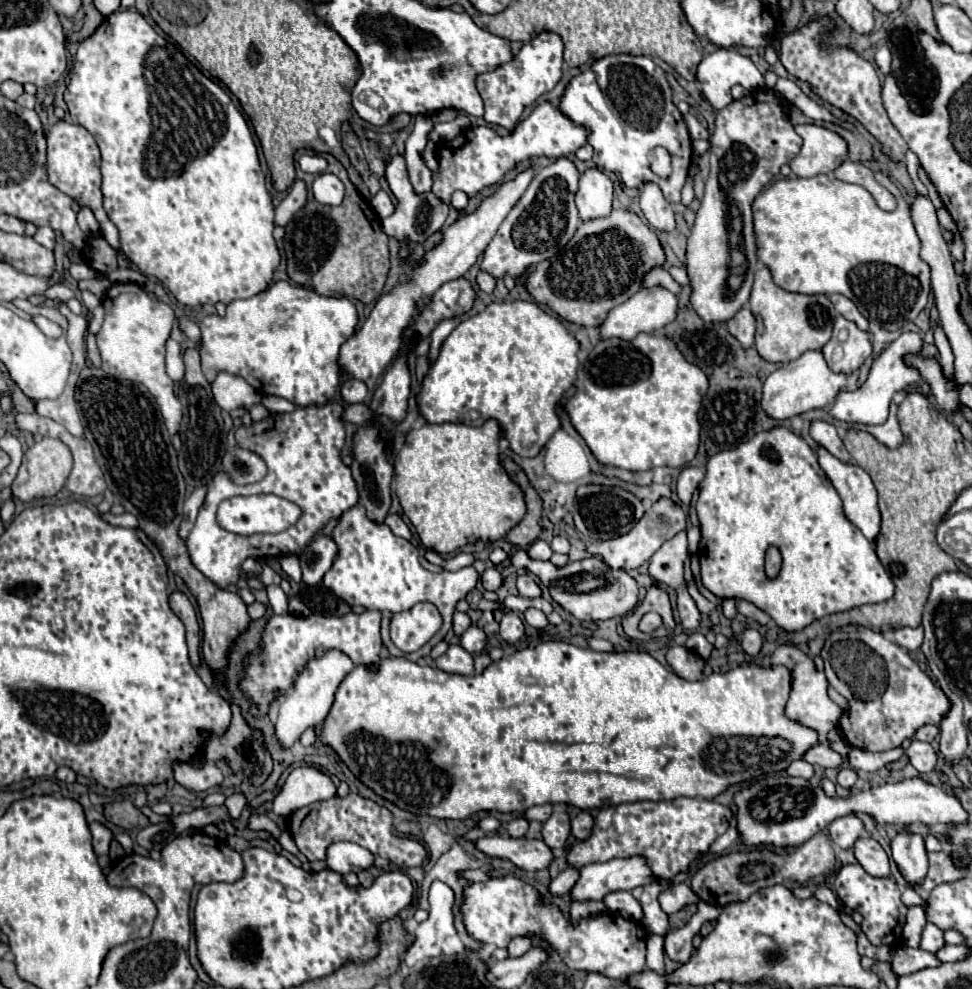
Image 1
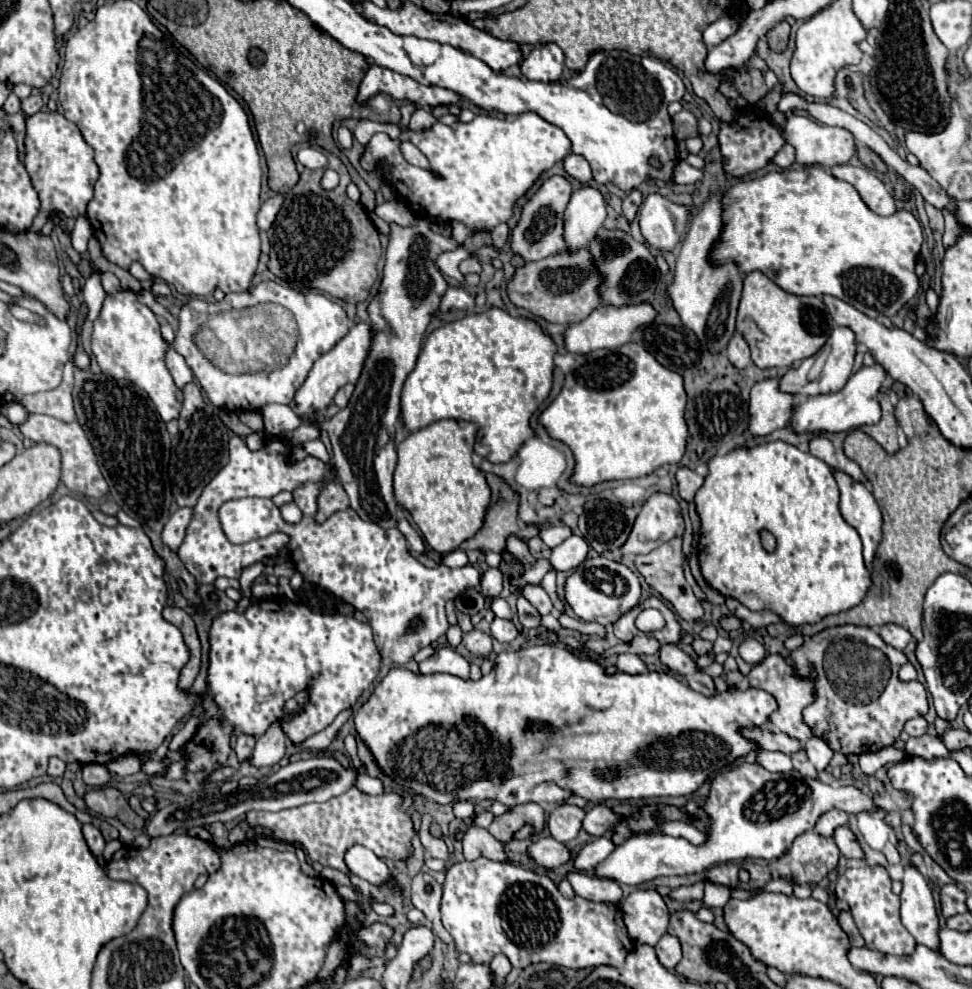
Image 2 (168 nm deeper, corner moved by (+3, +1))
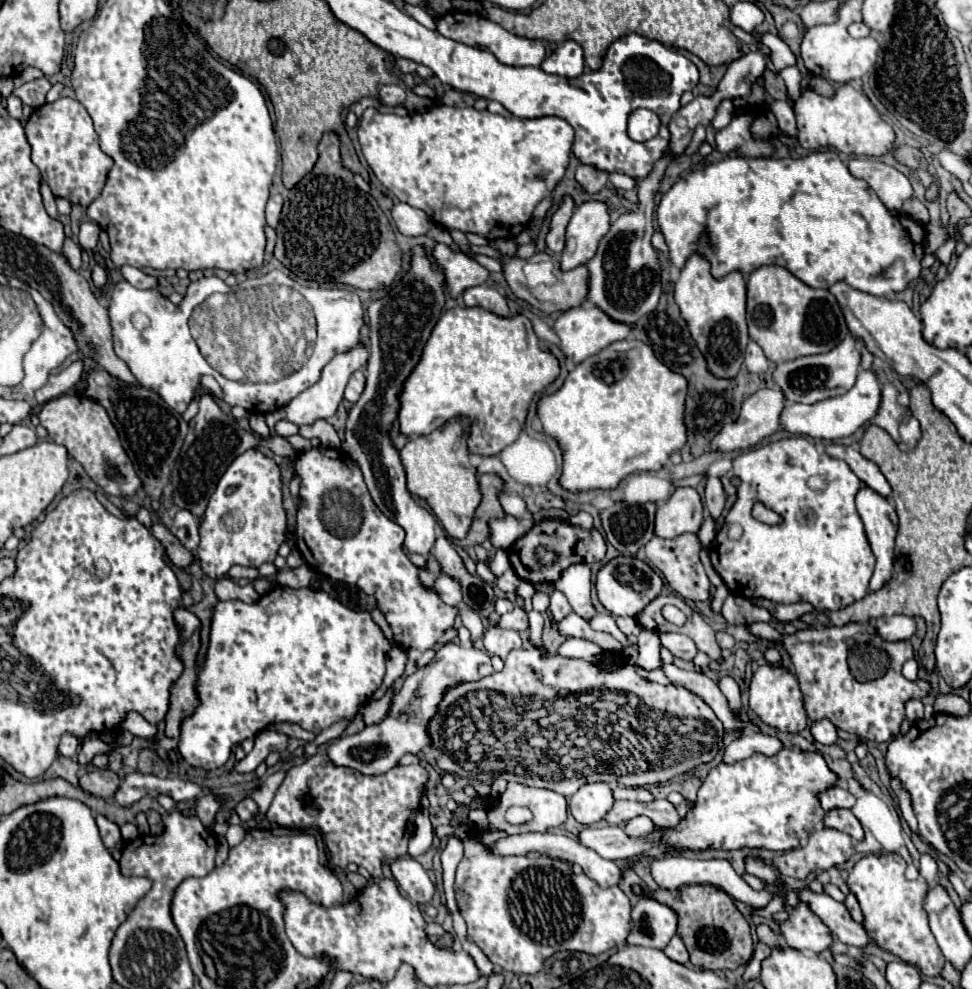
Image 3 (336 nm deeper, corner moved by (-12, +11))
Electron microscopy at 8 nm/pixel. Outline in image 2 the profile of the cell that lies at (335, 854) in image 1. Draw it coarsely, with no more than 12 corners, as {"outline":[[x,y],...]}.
{"outline":[[355,844],[345,852],[345,864],[371,884],[391,880],[381,858]]}

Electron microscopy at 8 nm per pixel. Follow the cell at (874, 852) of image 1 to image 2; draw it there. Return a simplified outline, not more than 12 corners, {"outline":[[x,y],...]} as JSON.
{"outline":[[849,826],[835,830],[835,842],[845,858],[865,860]]}

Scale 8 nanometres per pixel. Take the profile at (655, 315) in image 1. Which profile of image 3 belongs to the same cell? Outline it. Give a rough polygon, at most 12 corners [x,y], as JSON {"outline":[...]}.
{"outline":[[586,302],[554,322],[558,346],[574,364],[612,342],[630,326],[610,320]]}

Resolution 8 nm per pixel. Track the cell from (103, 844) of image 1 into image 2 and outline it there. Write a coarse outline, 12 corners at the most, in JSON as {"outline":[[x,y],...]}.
{"outline":[[83,824],[89,850],[101,856],[105,848],[101,832],[93,824]]}

